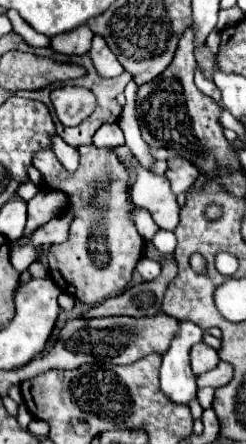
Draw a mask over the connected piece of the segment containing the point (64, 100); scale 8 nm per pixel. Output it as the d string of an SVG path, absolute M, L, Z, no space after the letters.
M60 87L50 93L60 123L80 125L96 109L96 97L86 87Z

